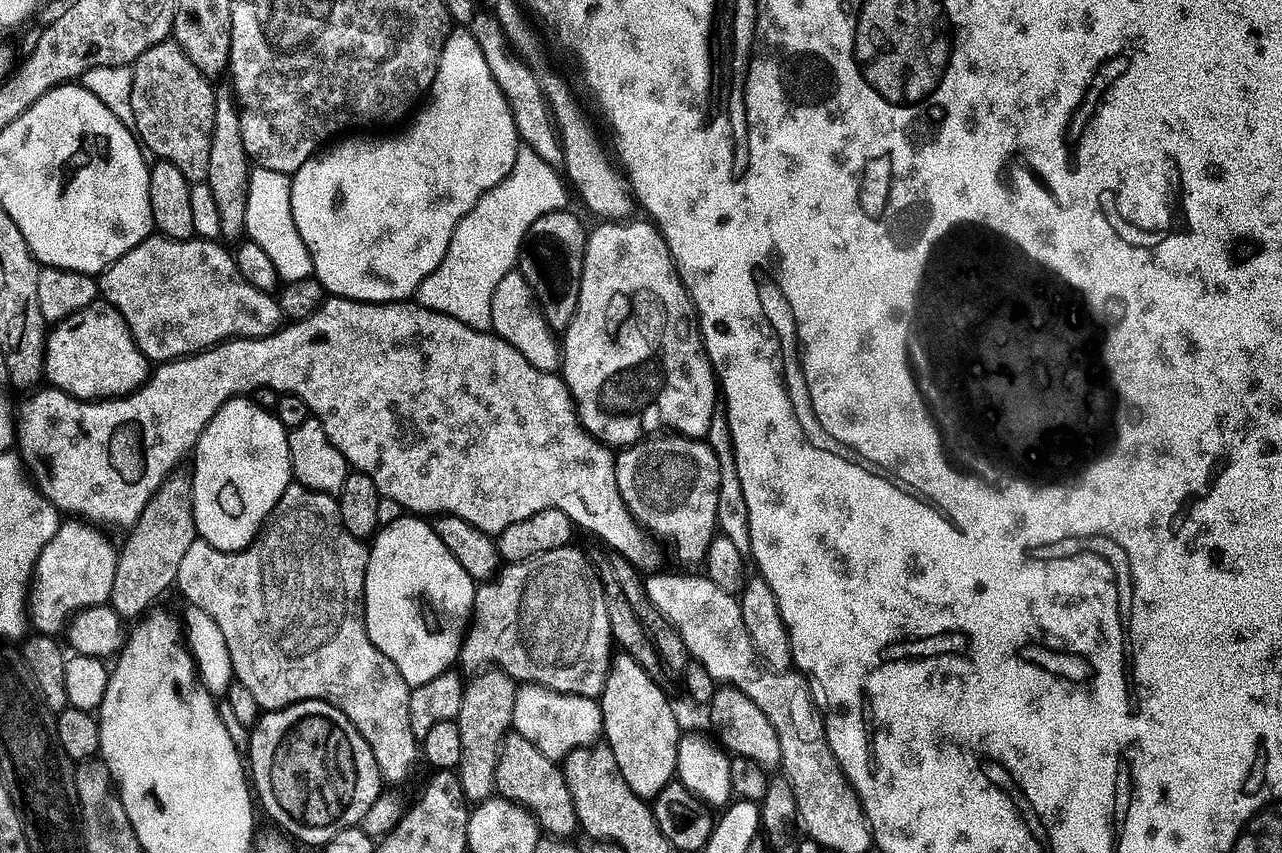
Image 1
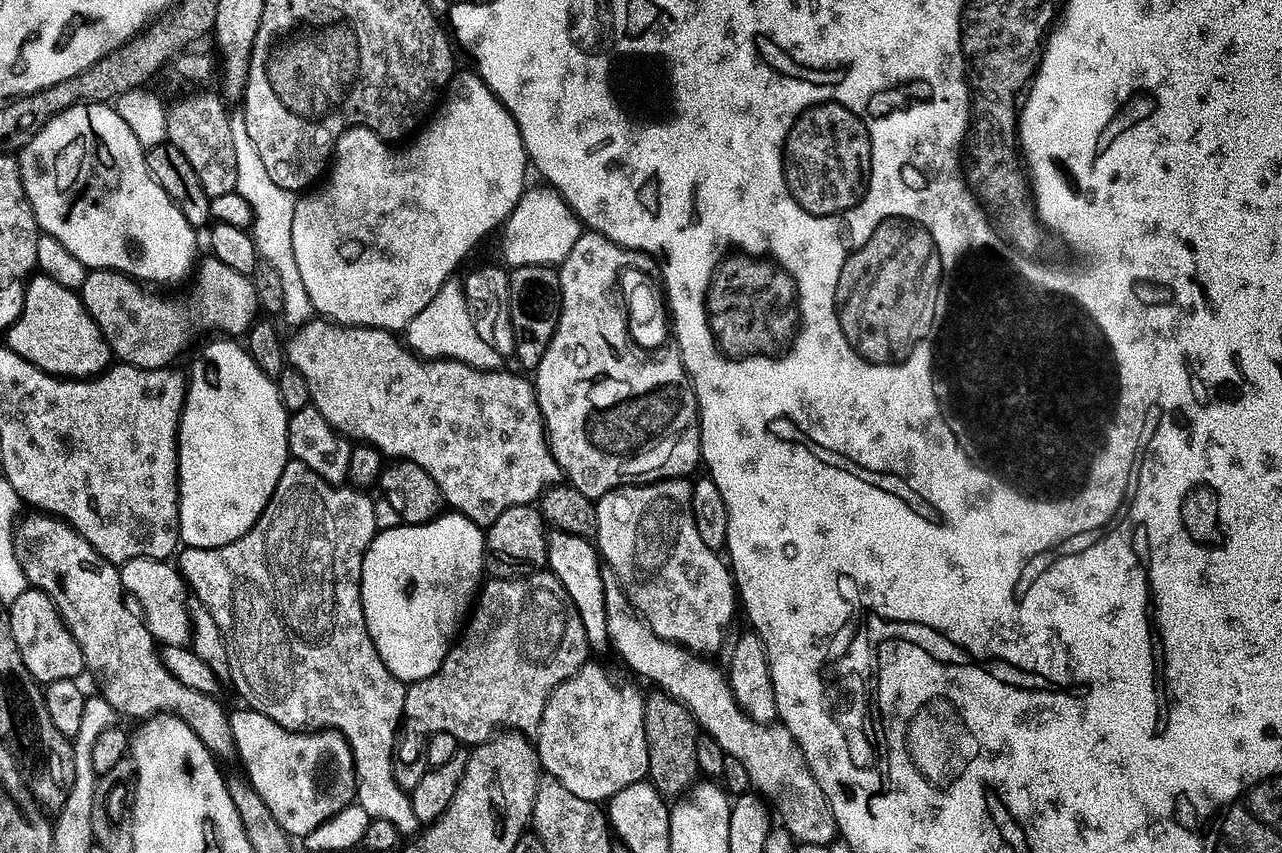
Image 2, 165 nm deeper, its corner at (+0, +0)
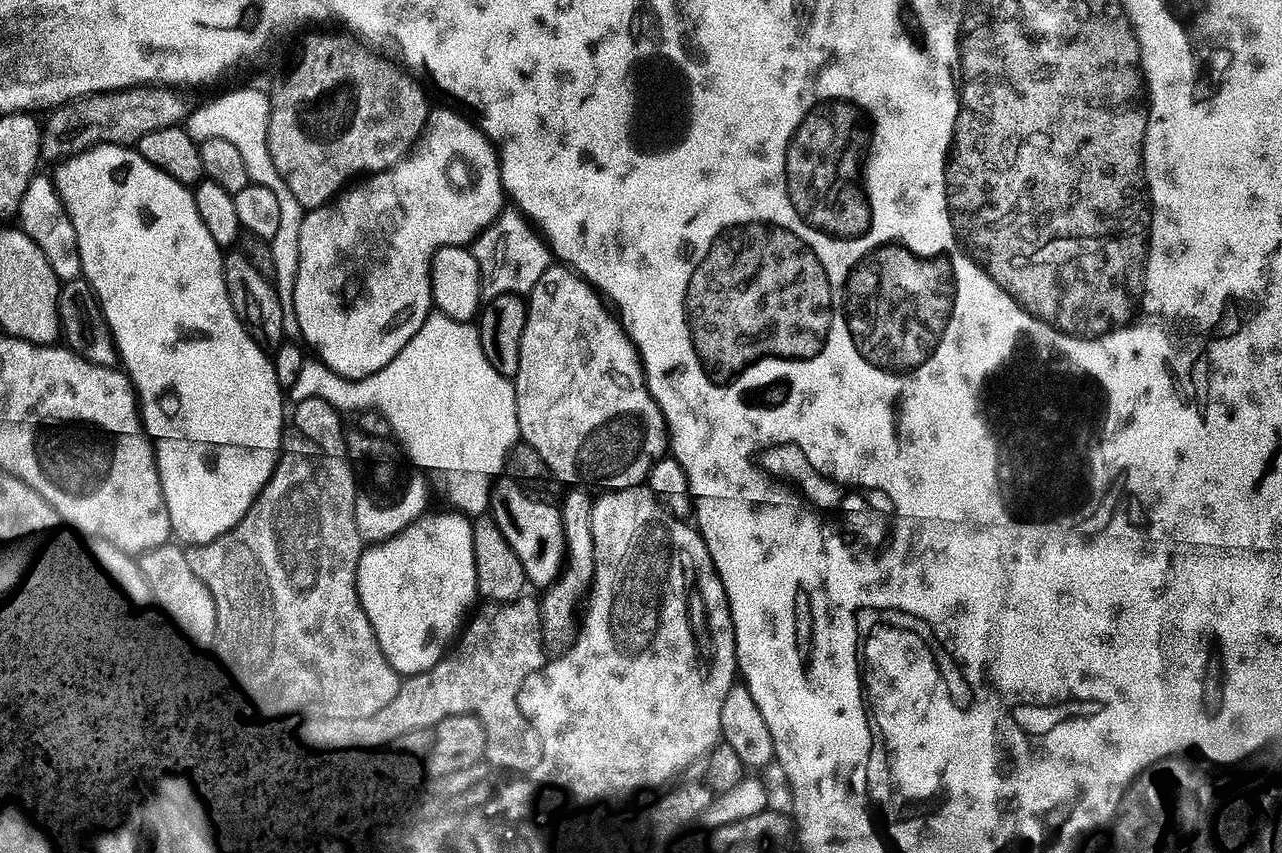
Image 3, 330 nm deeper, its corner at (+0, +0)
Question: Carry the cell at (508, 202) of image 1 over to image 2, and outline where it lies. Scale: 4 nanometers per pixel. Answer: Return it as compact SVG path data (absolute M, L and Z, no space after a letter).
M453 278L438 290L434 302L410 322L406 330L406 343L421 360L457 360L481 372L494 372L501 367L502 357L496 353L494 346L486 342L478 334L476 319L468 309L468 299L464 293L464 285Z

